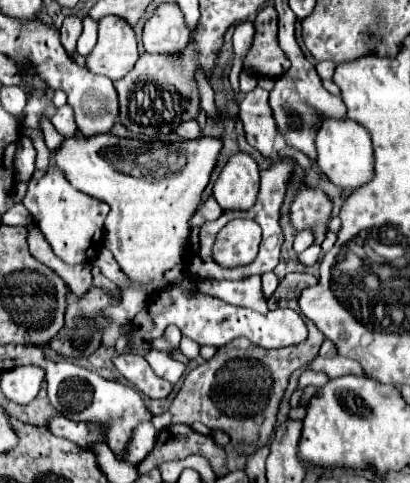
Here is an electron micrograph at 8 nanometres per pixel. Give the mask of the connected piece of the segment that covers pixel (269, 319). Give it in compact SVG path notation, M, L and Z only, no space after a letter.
M193 293L193 295L179 297L179 299L181 299L181 305L167 305L163 315L159 315L151 327L149 327L149 313L139 313L135 317L133 329L131 329L131 333L133 333L131 353L145 355L151 349L151 341L155 337L161 337L165 327L171 323L177 325L185 337L197 341L199 345L213 345L213 347L221 347L237 337L245 337L259 347L277 349L277 347L297 345L299 341L305 341L305 337L307 337L307 327L305 327L301 315L295 311L269 311L267 315L263 315L253 309L229 305L213 295L203 295L203 293Z

